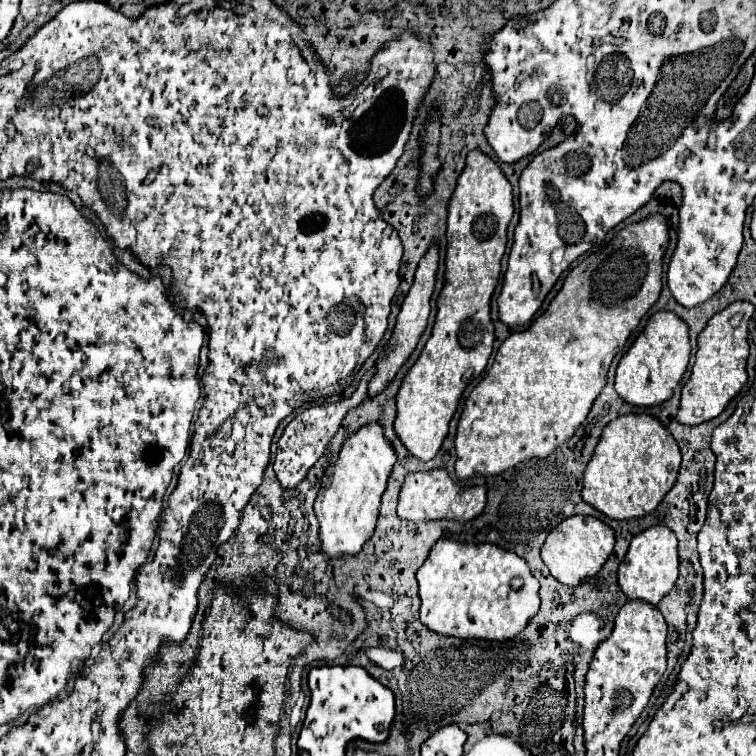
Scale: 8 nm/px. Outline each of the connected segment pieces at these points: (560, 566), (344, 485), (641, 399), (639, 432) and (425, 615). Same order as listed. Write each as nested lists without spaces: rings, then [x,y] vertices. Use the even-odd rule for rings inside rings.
[[[572,515],[564,519],[542,545],[542,561],[550,575],[564,585],[580,585],[586,577],[594,577],[614,549],[614,531],[596,517]]]
[[[376,421],[364,425],[364,429],[358,429],[358,433],[344,441],[338,453],[338,461],[330,465],[322,477],[322,487],[314,503],[314,511],[320,521],[322,551],[328,557],[356,555],[370,539],[378,519],[380,499],[394,463],[396,451],[384,437],[382,425]]]
[[[670,311],[654,313],[646,329],[636,337],[632,347],[624,353],[616,367],[616,393],[630,405],[662,405],[674,393],[674,387],[680,383],[682,375],[688,369],[690,359],[690,339],[688,325]]]
[[[620,415],[610,421],[584,471],[582,499],[610,519],[634,519],[652,513],[676,483],[680,449],[670,431],[650,415]]]
[[[442,537],[434,543],[428,559],[418,569],[418,583],[422,599],[420,621],[434,633],[464,639],[512,639],[524,631],[540,605],[538,581],[532,577],[526,561],[512,551],[498,549],[498,545],[464,543]],[[518,575],[524,579],[524,587],[514,591],[510,589],[510,581]],[[500,587],[508,587],[506,595],[498,593]]]

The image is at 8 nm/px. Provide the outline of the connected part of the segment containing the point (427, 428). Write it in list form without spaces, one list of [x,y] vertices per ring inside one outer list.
[[[470,151],[448,205],[446,283],[438,297],[434,329],[396,397],[398,417],[394,429],[406,449],[422,461],[438,453],[462,391],[484,371],[492,353],[494,323],[490,319],[490,299],[500,277],[500,259],[506,251],[506,229],[512,213],[512,185],[498,163],[482,151]]]

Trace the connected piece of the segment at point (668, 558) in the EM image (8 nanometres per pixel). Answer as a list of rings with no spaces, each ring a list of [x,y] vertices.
[[[654,525],[646,531],[638,533],[630,549],[624,557],[624,561],[618,567],[618,583],[620,589],[628,599],[642,599],[650,605],[658,605],[664,595],[674,587],[678,579],[678,541],[674,531],[670,531],[666,525]]]

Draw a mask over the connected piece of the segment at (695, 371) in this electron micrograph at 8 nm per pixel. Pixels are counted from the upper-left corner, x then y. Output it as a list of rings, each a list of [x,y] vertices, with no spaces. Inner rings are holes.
[[[736,301],[728,305],[724,311],[716,313],[704,331],[698,335],[698,351],[696,361],[692,367],[692,375],[688,383],[682,387],[680,397],[680,409],[678,409],[678,421],[684,425],[700,425],[714,417],[718,417],[726,405],[740,393],[740,389],[748,381],[746,373],[746,361],[748,361],[748,321],[754,313],[754,305],[748,301]],[[742,313],[742,323],[738,327],[730,325],[730,319]]]

